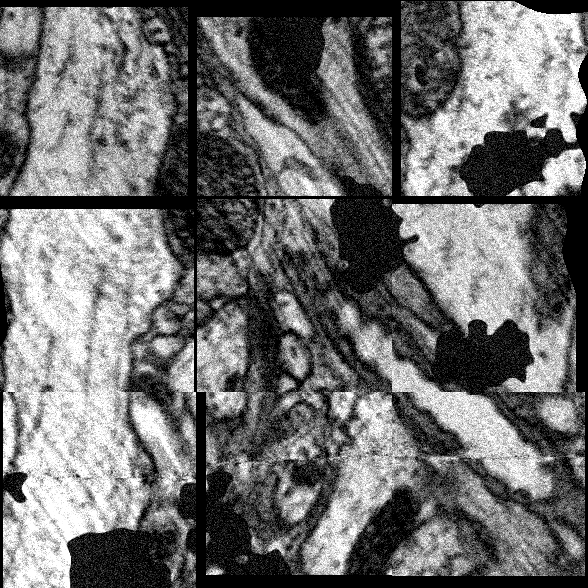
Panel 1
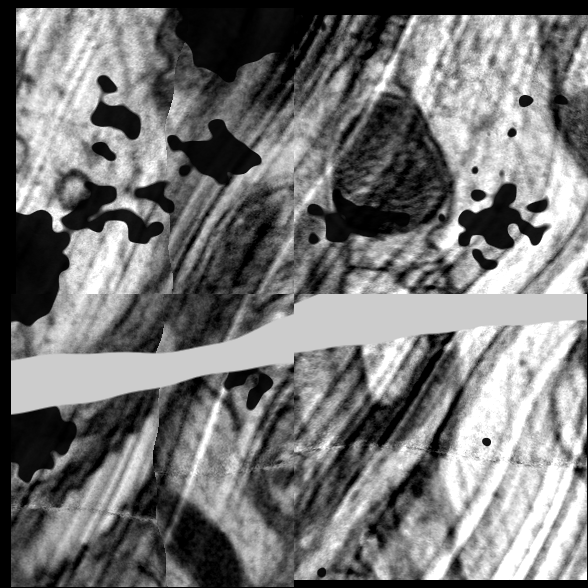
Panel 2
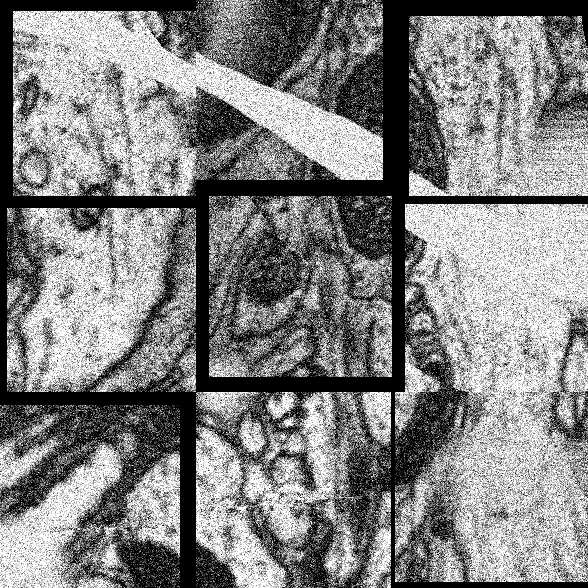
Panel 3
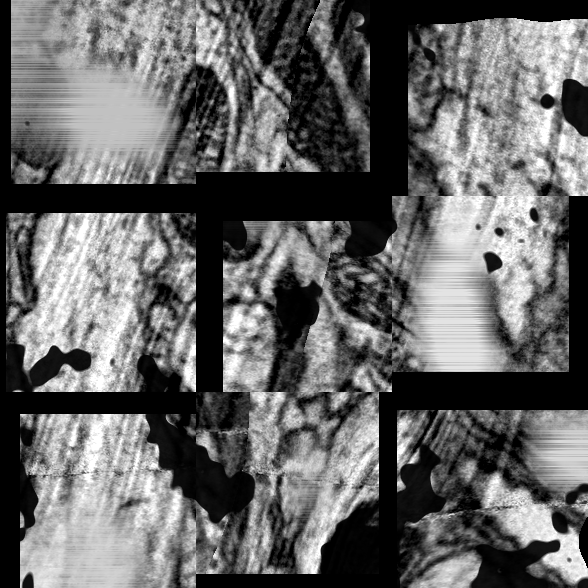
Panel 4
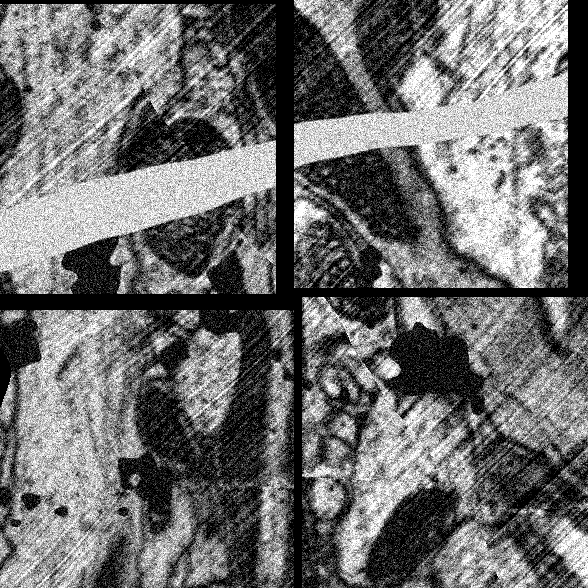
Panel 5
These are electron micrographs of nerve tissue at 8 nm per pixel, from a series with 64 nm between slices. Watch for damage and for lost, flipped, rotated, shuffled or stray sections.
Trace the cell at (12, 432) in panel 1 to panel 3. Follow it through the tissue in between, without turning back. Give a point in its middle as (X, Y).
(580, 376)

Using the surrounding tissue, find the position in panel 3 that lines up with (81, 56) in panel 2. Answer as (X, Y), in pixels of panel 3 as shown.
(98, 68)

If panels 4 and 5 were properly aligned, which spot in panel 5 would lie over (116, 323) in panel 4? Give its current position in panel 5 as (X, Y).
(112, 337)

